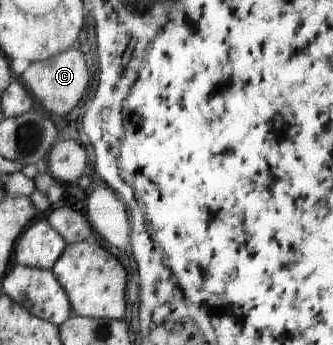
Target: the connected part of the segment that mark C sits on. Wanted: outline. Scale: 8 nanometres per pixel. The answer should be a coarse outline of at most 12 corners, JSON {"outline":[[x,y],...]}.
{"outline":[[65,50],[20,79],[43,111],[66,116],[88,88],[84,55]]}

